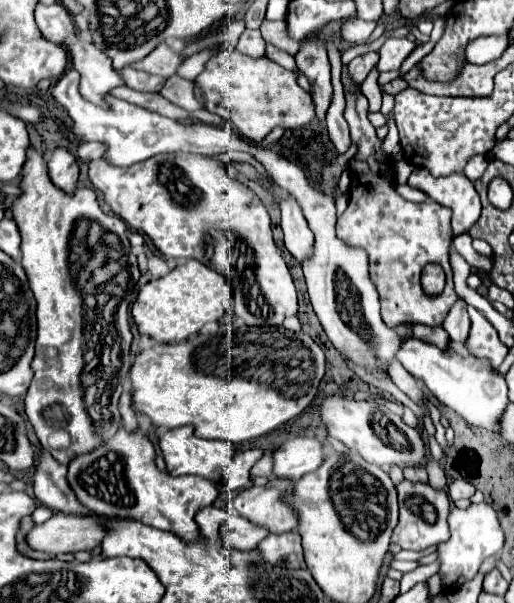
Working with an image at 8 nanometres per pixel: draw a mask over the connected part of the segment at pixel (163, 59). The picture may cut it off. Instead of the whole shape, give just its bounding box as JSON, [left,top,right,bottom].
[133,42,183,78]

